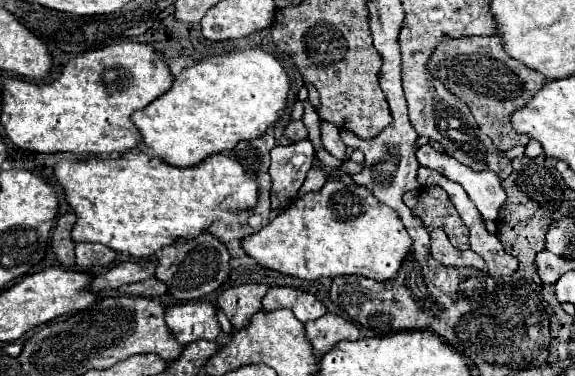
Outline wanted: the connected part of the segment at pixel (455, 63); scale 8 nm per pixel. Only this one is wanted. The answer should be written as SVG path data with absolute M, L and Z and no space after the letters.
M498 35L446 39L434 51L428 69L430 73L436 73L436 77L444 81L444 85L456 97L468 103L480 129L492 139L496 149L508 151L516 145L528 145L530 137L520 135L512 129L510 115L516 109L522 109L528 103L528 97L536 95L536 91L544 87L546 77L542 73L536 73L534 69L528 69L526 65L520 65L520 61L508 57Z

